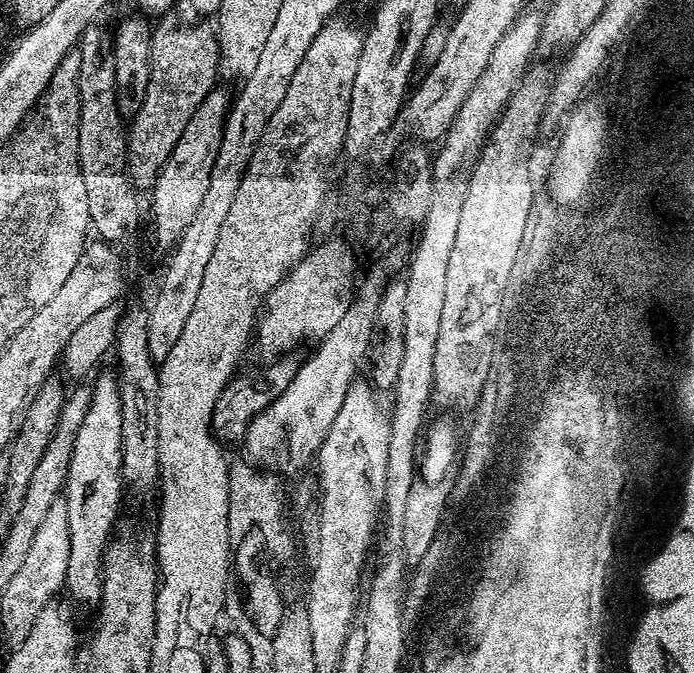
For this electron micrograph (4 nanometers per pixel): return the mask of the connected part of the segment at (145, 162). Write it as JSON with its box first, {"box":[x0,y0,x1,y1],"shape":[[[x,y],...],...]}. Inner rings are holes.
{"box":[127,19,222,190],"shape":[[[165,19],[165,24],[157,23],[152,33],[152,69],[150,70],[150,82],[148,83],[148,89],[146,90],[146,98],[142,102],[142,106],[138,110],[136,116],[131,117],[130,127],[127,129],[127,178],[131,181],[137,189],[144,188],[144,190],[151,189],[152,185],[156,182],[156,177],[159,176],[160,172],[164,169],[164,164],[167,163],[170,158],[172,151],[174,150],[176,143],[182,138],[182,132],[186,130],[186,126],[190,122],[190,118],[194,114],[200,103],[206,98],[208,94],[217,87],[216,82],[216,71],[222,67],[222,61],[220,59],[220,47],[217,44],[217,37],[214,35],[213,29],[208,28],[196,28],[200,26],[189,26],[187,23],[179,22],[175,24],[174,21]]]}

